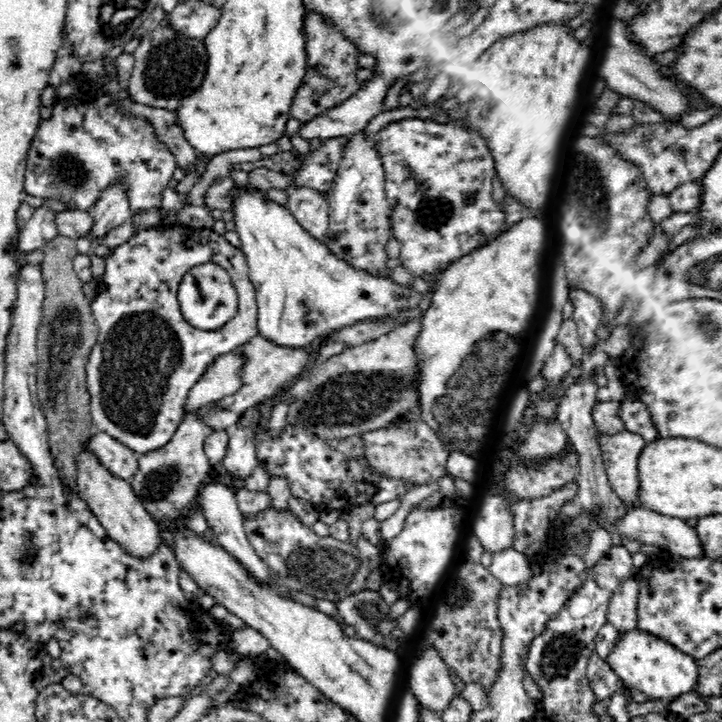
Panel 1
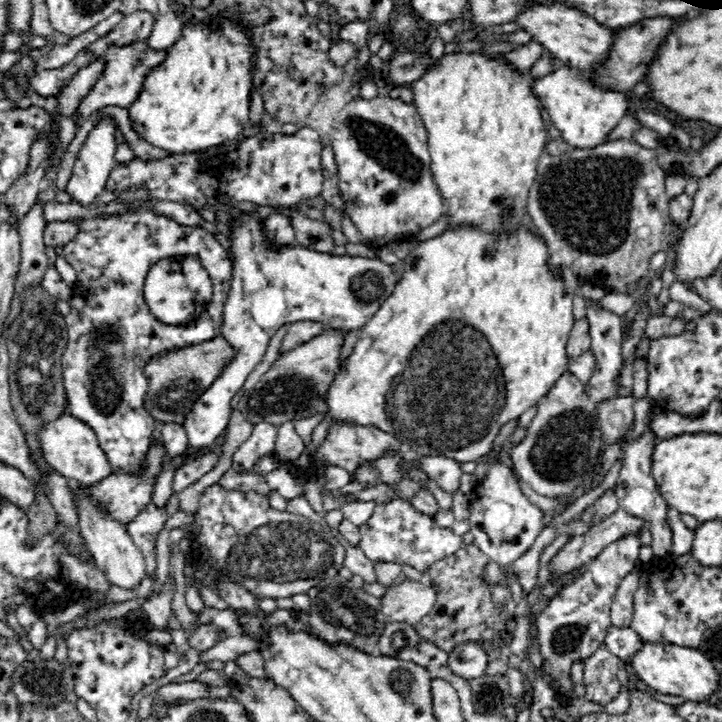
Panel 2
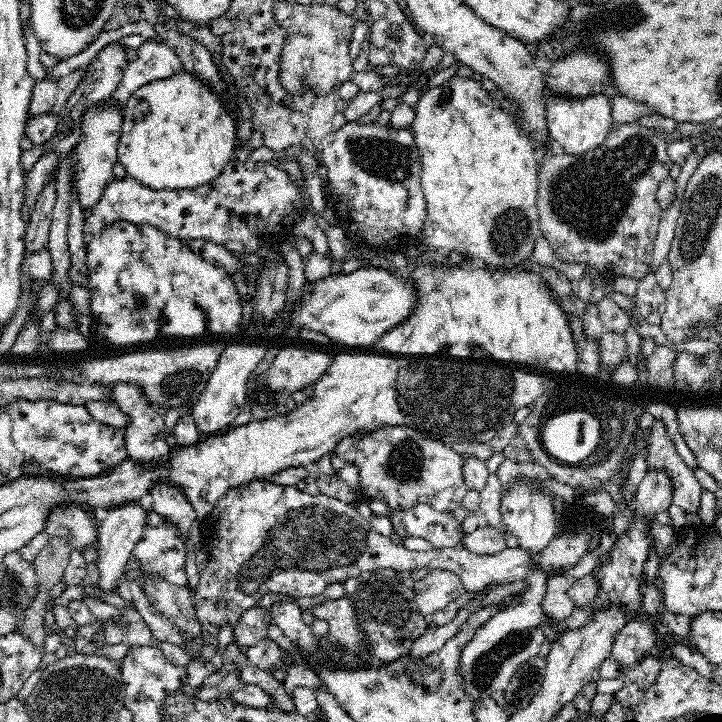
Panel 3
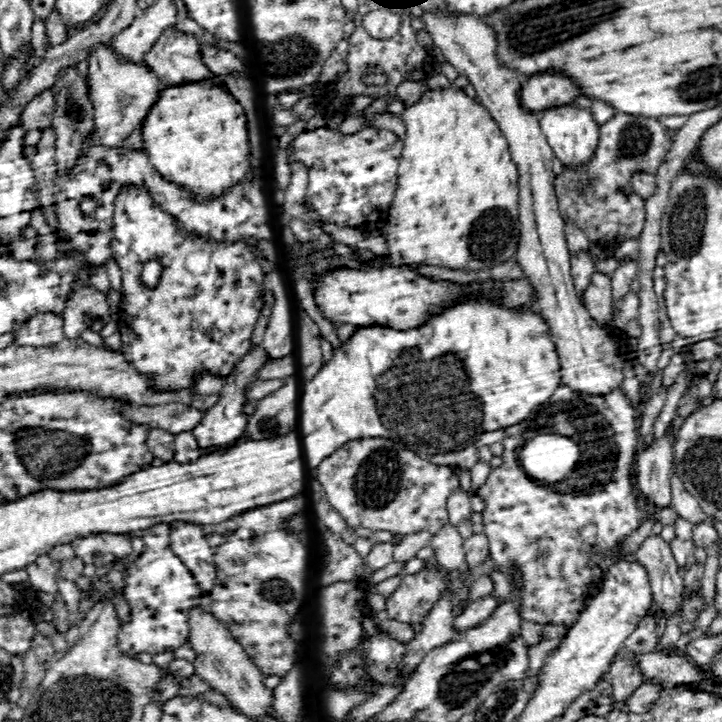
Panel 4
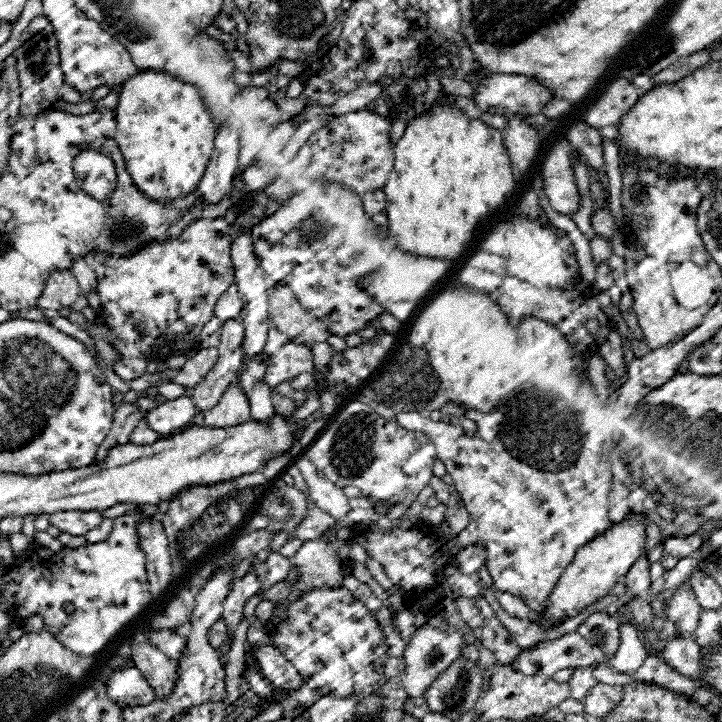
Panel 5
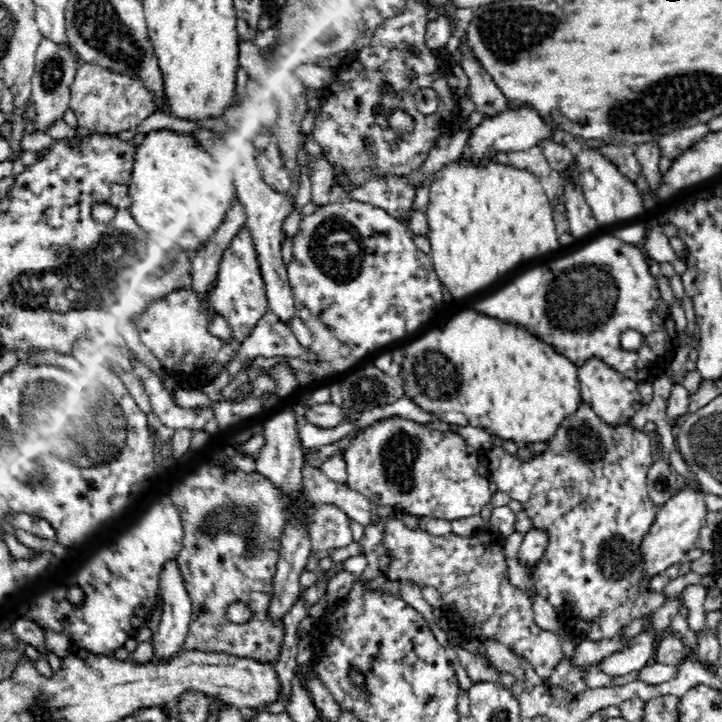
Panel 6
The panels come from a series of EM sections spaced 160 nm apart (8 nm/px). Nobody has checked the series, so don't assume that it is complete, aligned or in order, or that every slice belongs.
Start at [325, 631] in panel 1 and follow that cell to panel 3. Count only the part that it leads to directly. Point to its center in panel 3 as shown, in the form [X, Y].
[417, 714]

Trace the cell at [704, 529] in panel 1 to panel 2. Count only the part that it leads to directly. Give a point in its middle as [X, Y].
[713, 543]

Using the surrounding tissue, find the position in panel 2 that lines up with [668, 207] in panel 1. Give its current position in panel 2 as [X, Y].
[679, 216]

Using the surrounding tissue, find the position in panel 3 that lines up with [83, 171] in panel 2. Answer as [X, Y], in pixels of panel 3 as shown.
[83, 206]

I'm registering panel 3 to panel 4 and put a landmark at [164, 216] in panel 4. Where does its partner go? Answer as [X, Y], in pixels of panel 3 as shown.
[143, 233]

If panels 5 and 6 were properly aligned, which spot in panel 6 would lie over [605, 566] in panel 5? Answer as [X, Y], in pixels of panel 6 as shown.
[650, 565]

